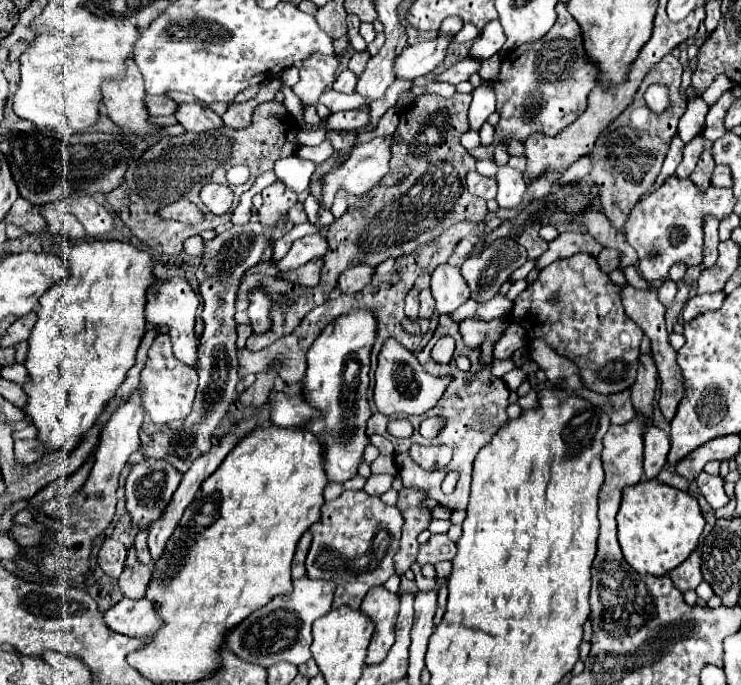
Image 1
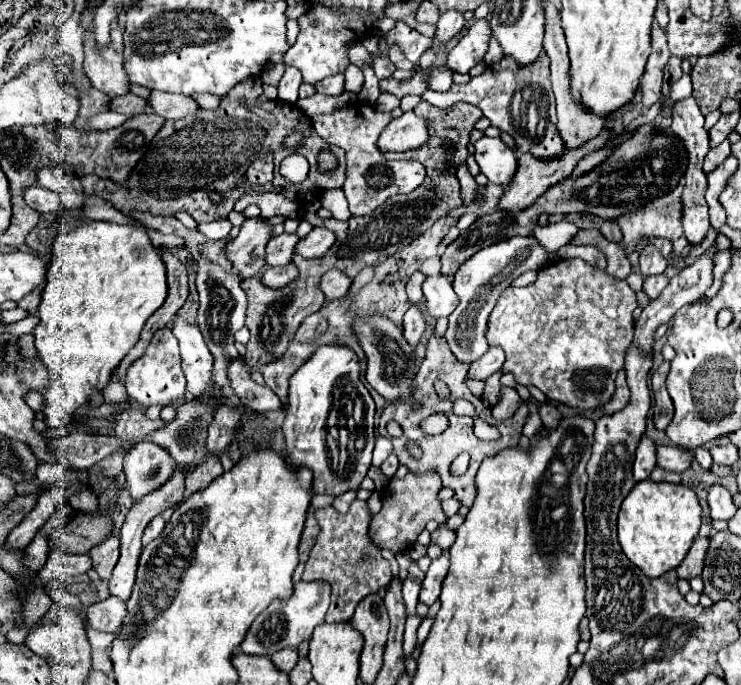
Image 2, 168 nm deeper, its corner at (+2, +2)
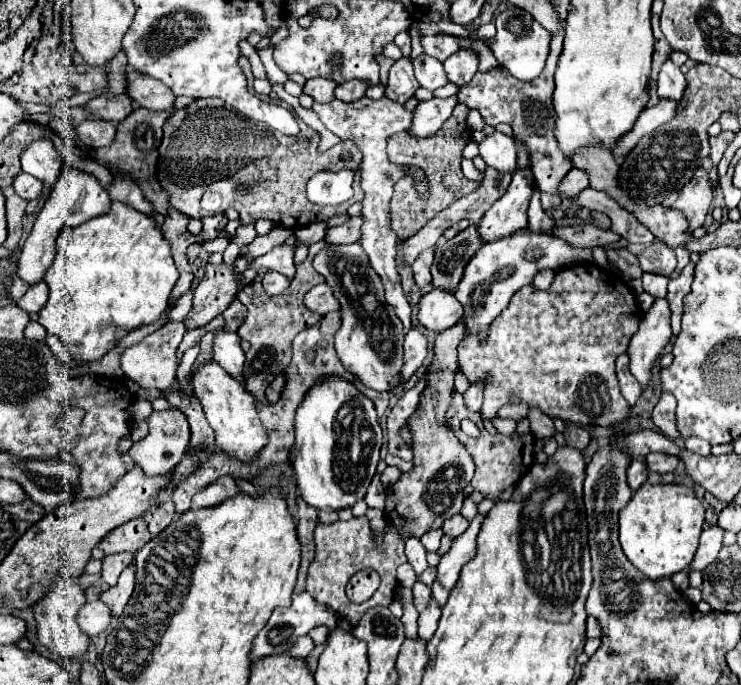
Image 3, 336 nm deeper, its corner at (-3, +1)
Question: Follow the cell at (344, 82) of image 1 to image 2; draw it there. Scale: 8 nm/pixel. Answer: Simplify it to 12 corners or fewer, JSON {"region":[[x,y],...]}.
{"region":[[331,75],[313,85],[317,93],[341,95],[343,75]]}

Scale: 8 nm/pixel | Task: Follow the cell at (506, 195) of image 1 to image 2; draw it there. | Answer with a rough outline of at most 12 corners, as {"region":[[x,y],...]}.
{"region":[[481,137],[475,161],[481,173],[509,185],[517,169],[513,149],[501,137]]}

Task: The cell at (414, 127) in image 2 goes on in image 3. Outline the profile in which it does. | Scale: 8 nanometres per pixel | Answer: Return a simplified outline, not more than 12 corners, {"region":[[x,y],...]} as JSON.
{"region":[[456,96],[418,102],[408,134],[436,134],[450,118]]}

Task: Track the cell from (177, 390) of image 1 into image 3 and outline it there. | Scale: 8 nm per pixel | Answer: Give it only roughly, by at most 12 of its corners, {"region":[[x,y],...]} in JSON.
{"region":[[168,320],[126,348],[124,374],[170,392],[184,322]]}

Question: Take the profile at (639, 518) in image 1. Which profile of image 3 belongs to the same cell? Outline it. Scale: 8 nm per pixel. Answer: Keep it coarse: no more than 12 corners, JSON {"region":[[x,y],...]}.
{"region":[[644,482],[620,510],[626,558],[650,580],[690,566],[704,506]]}

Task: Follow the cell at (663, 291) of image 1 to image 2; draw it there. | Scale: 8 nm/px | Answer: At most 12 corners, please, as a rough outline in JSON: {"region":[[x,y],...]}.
{"region":[[667,275],[647,277],[643,291],[655,299],[669,283]]}

